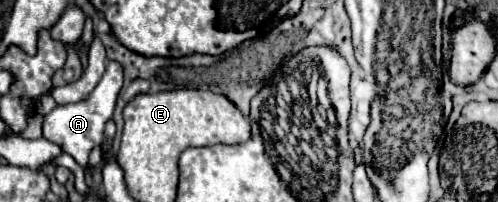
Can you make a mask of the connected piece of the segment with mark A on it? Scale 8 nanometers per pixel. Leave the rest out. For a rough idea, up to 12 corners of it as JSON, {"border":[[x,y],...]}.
{"border":[[108,60],[88,100],[44,116],[44,138],[82,168],[104,140],[122,66]]}

